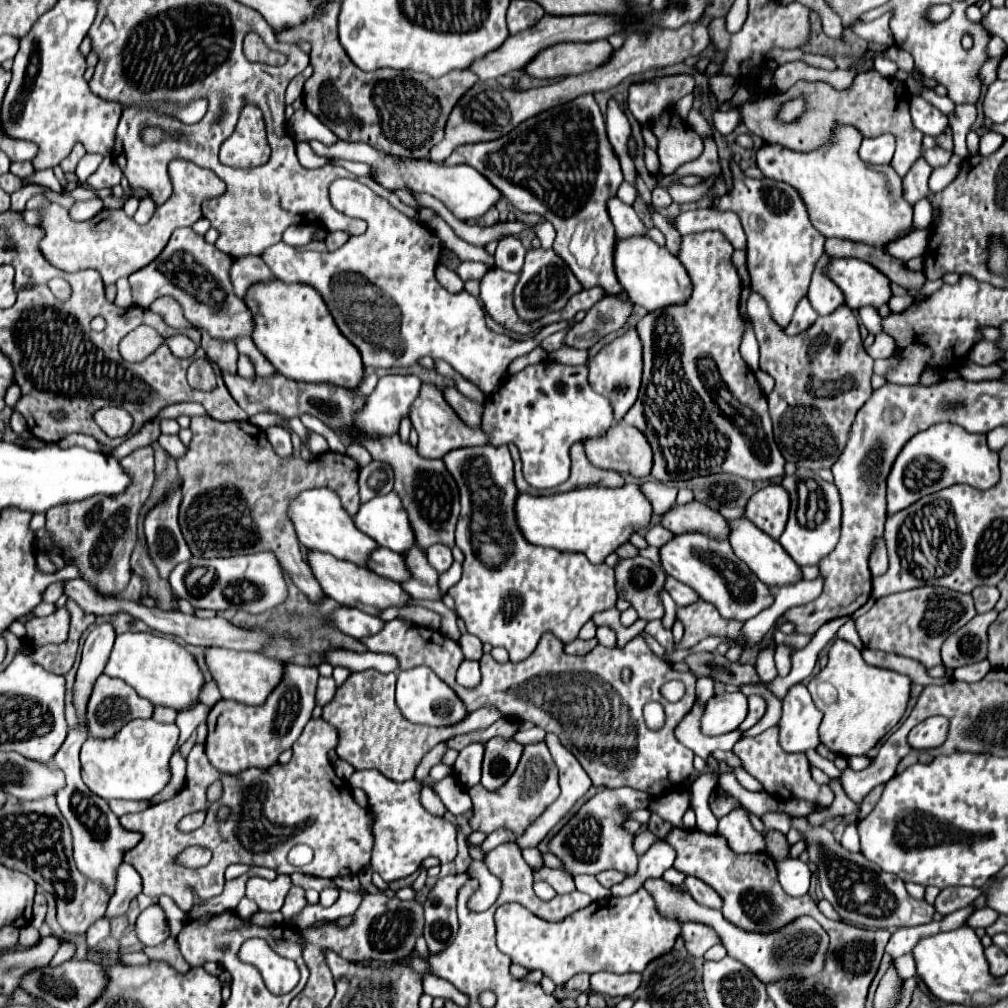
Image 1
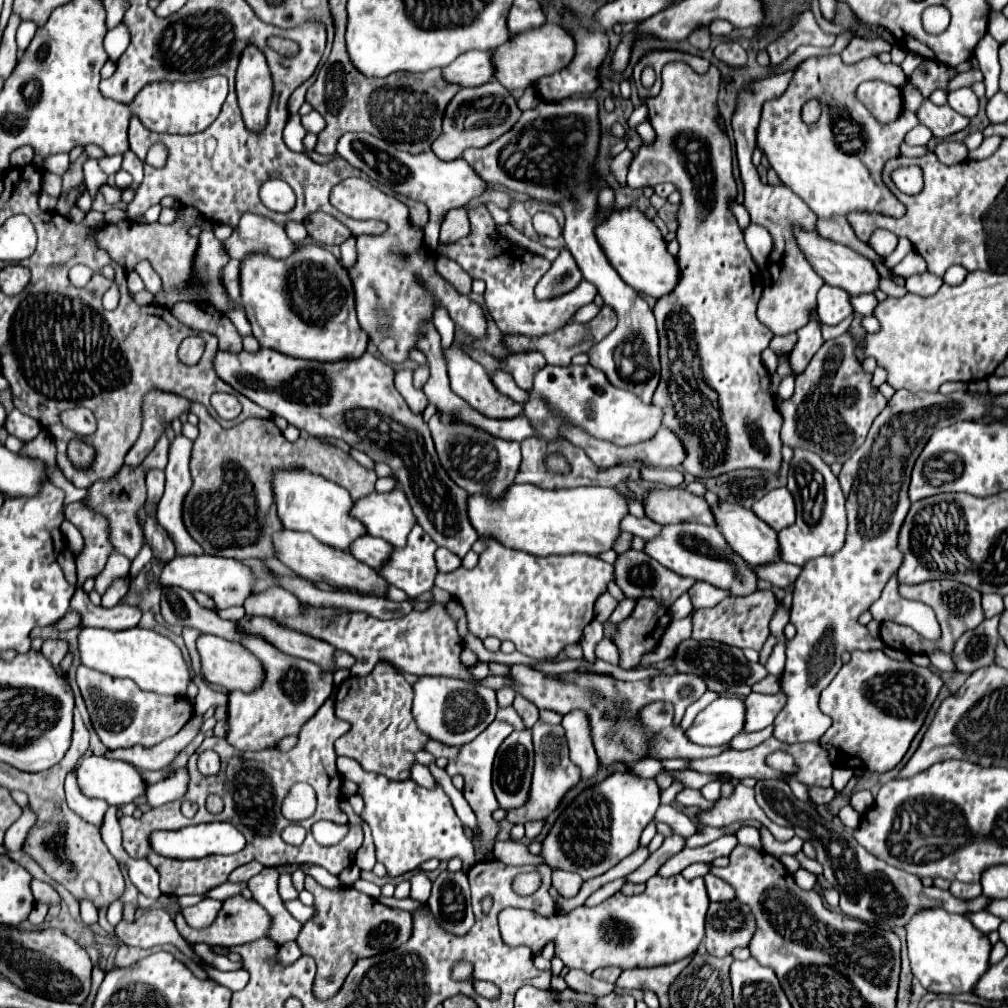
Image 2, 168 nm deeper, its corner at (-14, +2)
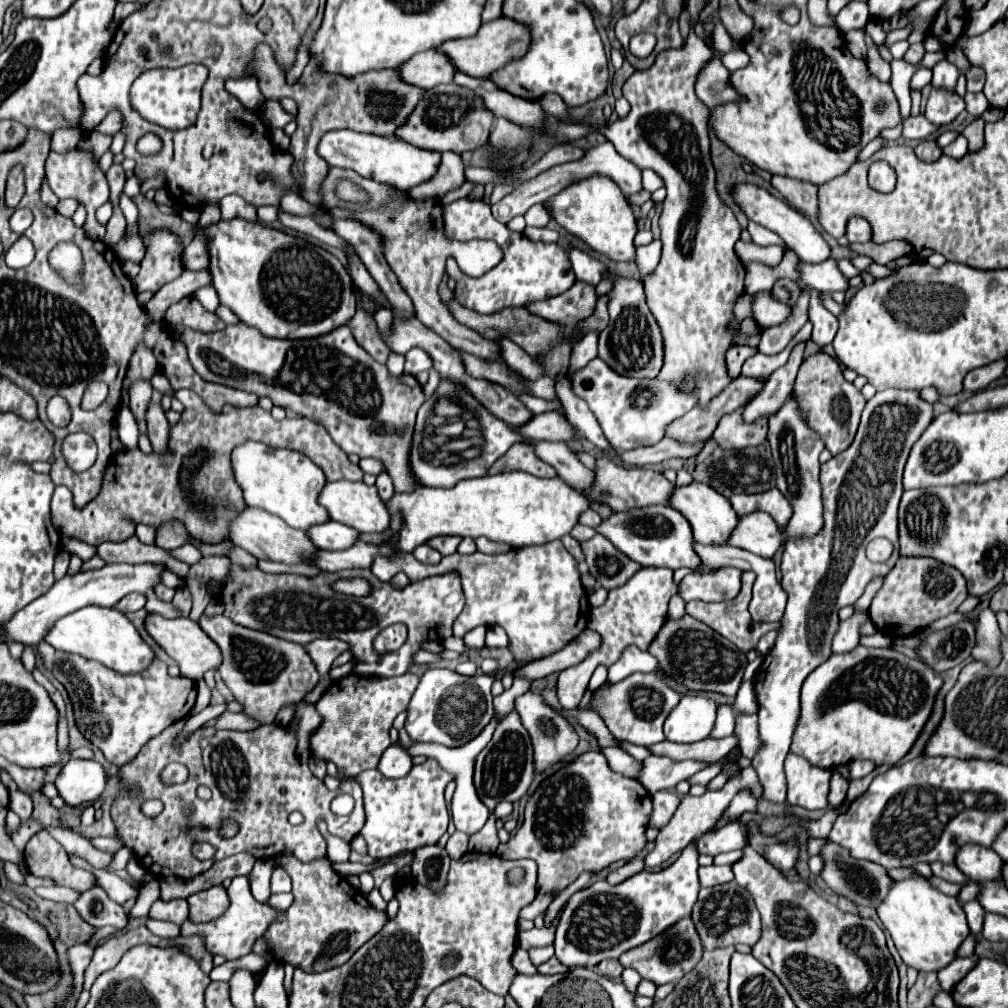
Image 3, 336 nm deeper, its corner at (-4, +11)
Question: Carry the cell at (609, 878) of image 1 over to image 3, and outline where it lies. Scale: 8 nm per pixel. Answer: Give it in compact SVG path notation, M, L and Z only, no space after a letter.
M750 766L750 768L744 768L744 770L740 772L740 776L728 780L728 782L724 784L724 788L718 790L718 792L706 792L706 794L702 794L702 796L690 796L690 794L684 796L682 802L680 802L680 806L678 806L678 810L674 812L672 820L668 822L668 826L662 828L662 830L658 832L658 838L656 838L654 850L644 858L646 868L654 868L654 866L664 864L672 854L684 850L684 848L686 848L696 836L700 836L702 832L714 828L716 822L718 822L718 820L722 818L722 814L726 812L726 808L730 806L732 798L734 798L738 792L742 792L744 788L750 790L750 792L754 794L754 798L760 798L760 796L762 796L762 786L760 786L758 776L756 776L756 772L754 772L752 766Z

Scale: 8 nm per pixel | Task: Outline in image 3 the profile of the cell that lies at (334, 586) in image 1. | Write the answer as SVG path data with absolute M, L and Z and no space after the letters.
M248 506L238 514L238 520L230 526L230 540L248 550L258 560L274 560L284 564L300 564L306 560L314 560L318 548L312 544L312 540L306 536L306 532L290 528L284 520L278 520L278 516L272 516L260 508Z

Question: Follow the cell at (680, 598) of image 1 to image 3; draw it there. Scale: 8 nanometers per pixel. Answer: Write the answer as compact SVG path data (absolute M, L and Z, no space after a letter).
M720 568L714 574L696 574L690 572L678 586L678 594L690 600L702 602L720 602L730 600L740 592L740 570L738 568Z

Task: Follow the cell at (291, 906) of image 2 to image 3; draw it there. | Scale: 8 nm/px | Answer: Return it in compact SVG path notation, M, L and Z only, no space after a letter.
M256 860L250 878L252 894L258 902L268 902L270 898L270 874L274 869L274 860Z

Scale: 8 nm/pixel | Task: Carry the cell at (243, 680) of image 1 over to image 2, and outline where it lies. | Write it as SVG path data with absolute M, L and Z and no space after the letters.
M200 635L196 639L196 649L200 655L200 663L202 663L202 675L208 683L220 685L228 691L240 689L248 693L256 689L264 679L264 669L260 667L260 661L256 661L256 657L250 651L246 651L242 645L220 639L216 635Z

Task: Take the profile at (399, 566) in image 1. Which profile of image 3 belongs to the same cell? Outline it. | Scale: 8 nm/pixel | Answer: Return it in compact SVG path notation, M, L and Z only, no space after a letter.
M334 520L314 526L306 534L310 536L310 540L314 540L314 544L318 544L320 550L346 550L346 548L354 546L354 542L360 536L358 530L354 530L346 524L334 522Z

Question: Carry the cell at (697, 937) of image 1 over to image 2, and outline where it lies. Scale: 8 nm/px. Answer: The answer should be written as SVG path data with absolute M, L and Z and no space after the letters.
M736 899L722 901L722 903L710 903L710 909L706 915L706 935L704 935L704 945L710 955L726 957L736 947L748 947L752 939L752 931L756 931L756 919L752 917L752 911L748 909L748 905Z

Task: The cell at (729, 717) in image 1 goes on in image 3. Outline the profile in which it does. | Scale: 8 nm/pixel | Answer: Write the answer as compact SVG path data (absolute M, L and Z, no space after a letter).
M688 694L670 712L664 722L666 740L670 742L698 742L710 736L716 722L718 704L704 696Z

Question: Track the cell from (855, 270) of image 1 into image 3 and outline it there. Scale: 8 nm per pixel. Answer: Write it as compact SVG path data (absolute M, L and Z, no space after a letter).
M752 184L738 186L734 190L734 196L736 196L738 206L748 216L748 220L752 220L752 222L756 222L760 226L766 226L768 230L776 232L784 240L784 244L798 254L798 258L802 262L806 262L806 264L820 264L820 262L826 262L828 258L832 258L832 248L822 238L820 230L806 216L802 216L794 208L790 208L784 200L780 200L780 198L772 196L770 192L766 192L764 188L758 188L758 186L752 186Z

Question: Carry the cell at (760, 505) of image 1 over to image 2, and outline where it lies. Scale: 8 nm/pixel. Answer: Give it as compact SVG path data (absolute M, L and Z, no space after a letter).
M786 487L770 491L766 497L756 501L752 505L754 515L758 515L766 525L770 525L774 531L784 529L794 523L796 511L794 511L794 501L792 495Z

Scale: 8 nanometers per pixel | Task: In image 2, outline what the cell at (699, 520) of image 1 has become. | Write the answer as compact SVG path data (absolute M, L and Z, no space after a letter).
M682 487L674 489L652 489L644 493L644 515L660 525L694 521L704 525L714 525L710 505L704 497L696 497Z

